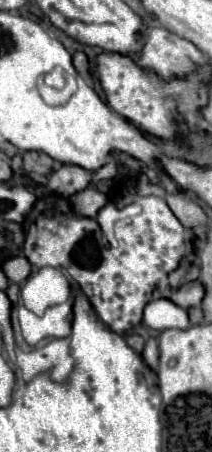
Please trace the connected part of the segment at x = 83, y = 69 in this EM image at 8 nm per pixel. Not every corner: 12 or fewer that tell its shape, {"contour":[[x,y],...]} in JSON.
{"contour":[[81,51],[73,55],[79,75],[89,75],[89,59]]}

